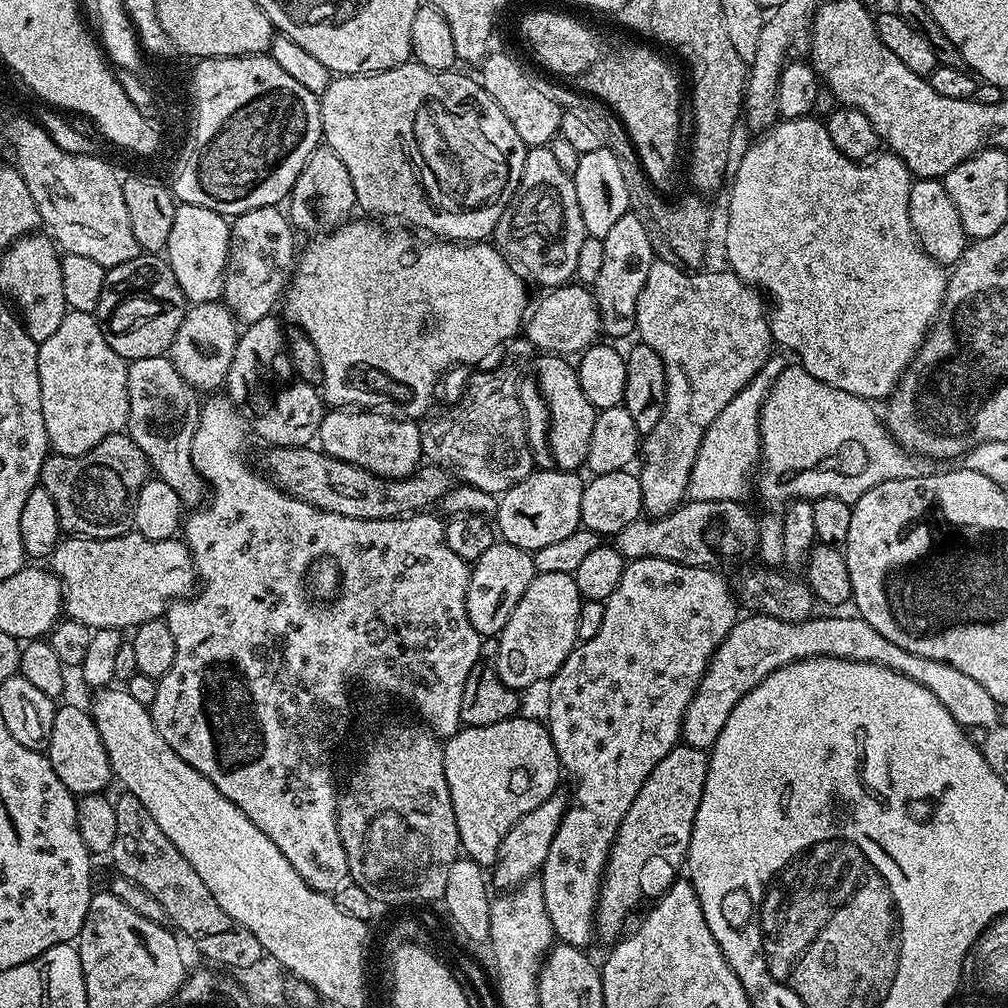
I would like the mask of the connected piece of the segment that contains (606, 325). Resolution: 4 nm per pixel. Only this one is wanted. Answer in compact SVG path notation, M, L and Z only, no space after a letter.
M629 210L611 227L603 242L606 255L602 262L602 271L594 285L600 326L605 337L633 335L636 332L638 294L642 294L642 286L646 286L646 278L650 275L650 266L654 259L650 234L646 234L642 218Z

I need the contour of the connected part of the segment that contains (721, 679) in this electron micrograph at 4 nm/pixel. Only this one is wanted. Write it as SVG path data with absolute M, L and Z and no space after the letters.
M763 614L751 615L741 615L737 619L730 634L726 634L726 638L709 660L708 669L704 671L698 690L684 715L680 731L683 743L695 748L711 749L718 734L722 734L722 726L726 726L726 718L730 718L730 712L734 710L734 706L738 706L738 702L742 702L742 698L746 694L750 694L750 690L754 690L754 686L758 686L758 682L762 682L770 674L774 674L774 670L778 670L782 666L815 656L837 656L843 660L858 660L886 666L890 670L918 682L920 686L926 686L926 690L930 690L930 694L934 694L934 698L938 698L938 702L942 702L942 706L946 706L946 710L950 710L950 718L954 718L954 722L958 722L966 730L973 730L972 728L989 730L1001 723L1002 706L975 678L962 674L962 670L954 670L954 666L950 666L946 662L934 662L934 658L922 658L922 654L910 654L910 650L902 650L902 646L890 642L890 638L882 638L882 634L878 634L878 630L874 630L874 626L870 626L870 622L866 622L858 614L851 614L852 616L836 616L840 614L819 616L816 614L803 620L801 624L782 622L778 618Z

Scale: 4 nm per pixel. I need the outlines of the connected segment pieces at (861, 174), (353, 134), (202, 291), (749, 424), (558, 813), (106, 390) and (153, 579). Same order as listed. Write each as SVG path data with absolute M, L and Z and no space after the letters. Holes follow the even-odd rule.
M812 116L793 120L781 119L759 138L761 140L757 144L752 144L745 150L744 157L741 158L737 168L735 165L734 175L730 180L732 193L728 196L728 225L724 228L727 267L735 272L739 280L745 280L747 284L766 294L770 301L768 325L772 331L772 339L779 347L781 344L782 347L789 348L800 359L797 360L799 367L814 374L818 382L826 382L838 390L846 390L846 394L860 396L869 402L877 402L876 400L880 399L883 401L892 395L892 391L900 383L900 377L919 352L929 328L935 324L948 286L949 273L945 265L939 264L934 258L930 258L930 254L926 254L910 222L910 190L913 174L895 154L877 155L871 162L864 163L852 160L846 154L839 152L834 142L830 142L827 123Z
M409 62L400 64L385 72L370 72L362 76L337 75L326 86L324 95L319 97L320 117L322 118L322 140L327 147L342 158L346 170L350 170L350 182L354 182L354 194L356 203L361 213L372 218L384 218L380 216L397 216L405 220L413 229L425 228L433 232L433 237L443 238L449 242L484 242L495 233L496 223L509 211L510 205L516 199L516 191L522 182L522 166L526 166L526 154L529 147L518 138L518 130L510 123L510 118L502 114L502 106L486 94L486 90L480 84L479 79L463 76L460 70L451 72L435 72L426 66Z
M177 203L174 226L170 226L166 259L189 305L223 297L224 271L228 269L228 247L231 242L230 224L225 217L214 210L206 210L206 206Z
M776 354L769 356L768 361L762 366L762 370L758 370L755 378L745 388L738 390L738 394L734 394L734 398L730 398L730 402L726 402L726 410L722 410L722 414L718 414L718 418L714 418L714 422L710 422L710 426L700 443L698 458L694 462L694 470L690 470L687 495L689 501L735 500L740 502L745 499L743 497L744 487L748 484L748 475L751 472L753 475L760 460L760 430L758 427L760 407L764 404L764 399L768 397L768 391L772 389L772 381L778 378L778 374L782 374L782 370L786 366L785 361L780 361L778 356Z
M556 791L542 806L534 806L530 814L522 814L514 826L502 838L502 846L498 846L498 858L490 868L490 884L493 889L511 890L519 888L527 880L533 879L546 862L546 854L550 854L550 842L554 842L554 834L568 808L569 797L563 796L563 791ZM492 872L492 874L491 874ZM496 887L496 888L495 888Z
M69 310L58 330L38 345L38 382L42 394L42 418L46 422L48 443L53 453L61 456L81 456L102 438L124 432L128 426L128 364L112 349L113 341L106 335L101 321L91 312Z
M135 530L109 540L61 539L50 557L50 568L64 588L64 612L71 619L82 622L93 630L98 628L135 630L140 624L163 617L172 601L191 597L198 584L192 554L183 539L151 541Z

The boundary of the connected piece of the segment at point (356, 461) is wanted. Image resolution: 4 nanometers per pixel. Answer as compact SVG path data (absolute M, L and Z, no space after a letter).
M328 410L318 437L319 447L326 454L338 458L342 462L350 462L354 466L362 466L374 474L384 476L388 480L397 480L409 476L422 464L420 451L420 430L411 419L397 418L380 410Z

